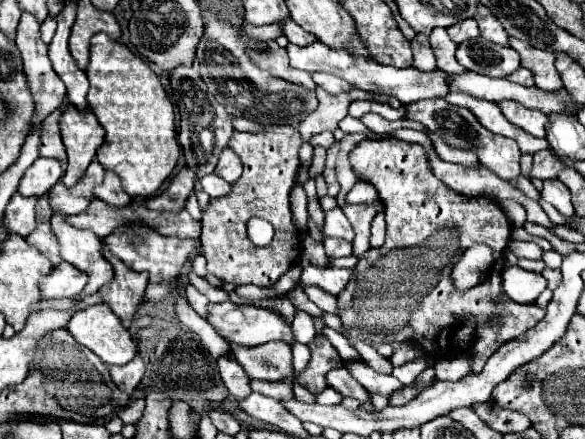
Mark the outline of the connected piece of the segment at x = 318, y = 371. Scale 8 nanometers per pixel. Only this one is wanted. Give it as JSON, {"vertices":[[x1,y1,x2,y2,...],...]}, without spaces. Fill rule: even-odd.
{"vertices":[[318,336,314,342,308,344,308,348,310,348,312,358,310,358,308,366,298,374,296,380,308,392,318,394,328,388,326,374,334,368,342,368,342,364,340,364,340,356,338,356,336,348,328,342,328,338]]}

